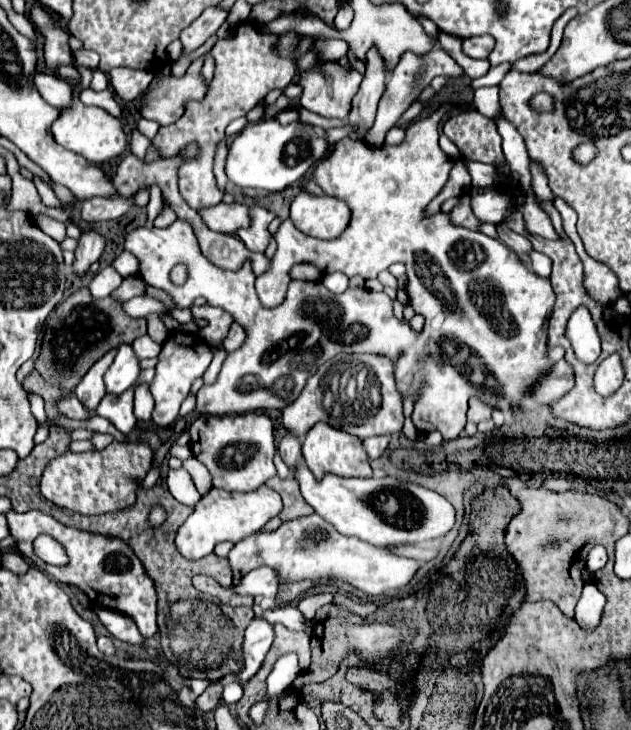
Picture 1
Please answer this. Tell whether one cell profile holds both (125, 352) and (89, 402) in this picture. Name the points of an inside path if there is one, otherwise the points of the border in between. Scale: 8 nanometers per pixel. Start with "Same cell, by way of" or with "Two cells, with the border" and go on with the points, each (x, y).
Two cells, with the border (106, 395), (104, 389), (103, 376), (105, 375), (106, 369), (109, 368), (109, 366), (113, 363), (116, 353)

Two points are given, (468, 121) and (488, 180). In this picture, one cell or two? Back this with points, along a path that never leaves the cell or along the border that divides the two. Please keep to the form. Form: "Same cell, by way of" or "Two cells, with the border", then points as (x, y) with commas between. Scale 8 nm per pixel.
Two cells, with the border (461, 158), (473, 159), (474, 161), (489, 164), (492, 168)

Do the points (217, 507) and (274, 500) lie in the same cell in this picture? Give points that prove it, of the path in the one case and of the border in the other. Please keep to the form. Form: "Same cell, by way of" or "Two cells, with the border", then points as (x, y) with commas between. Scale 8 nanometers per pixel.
Same cell, by way of (245, 510)

